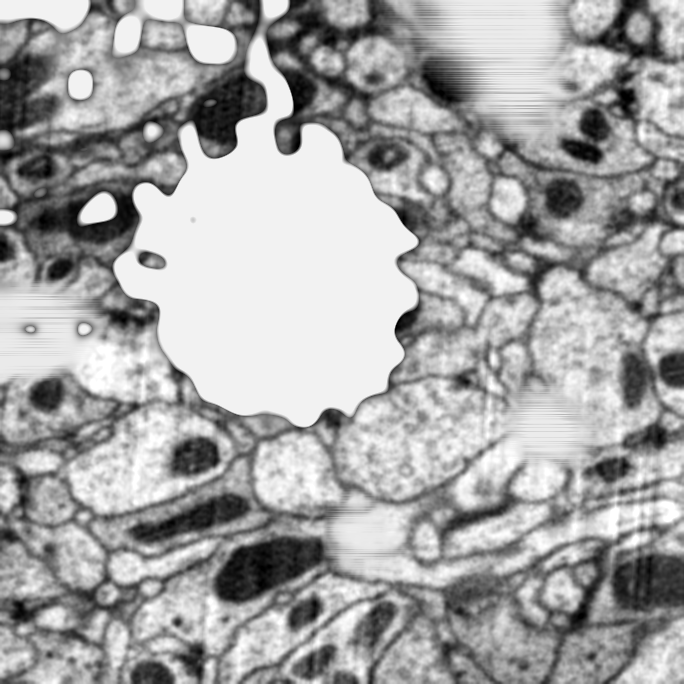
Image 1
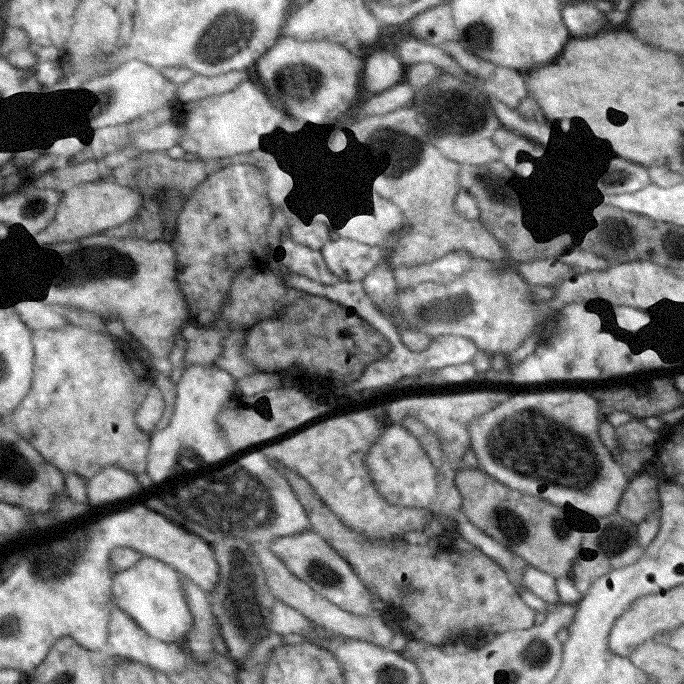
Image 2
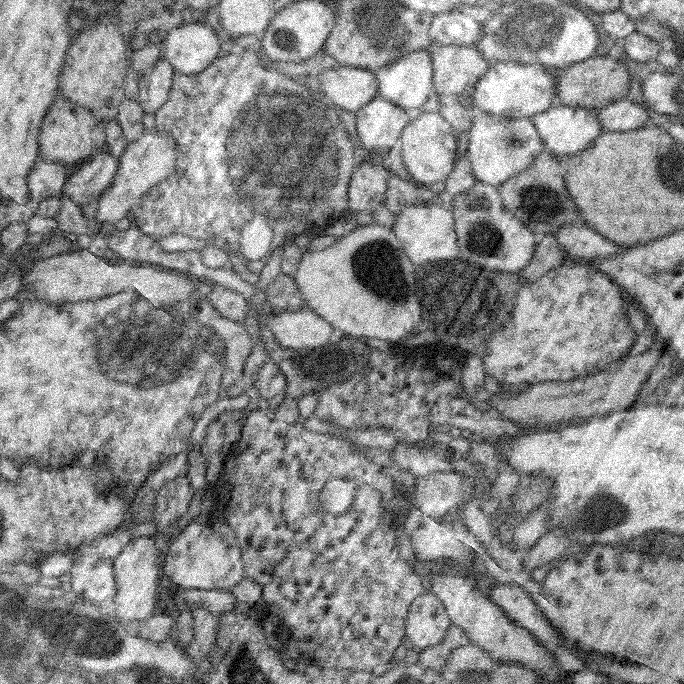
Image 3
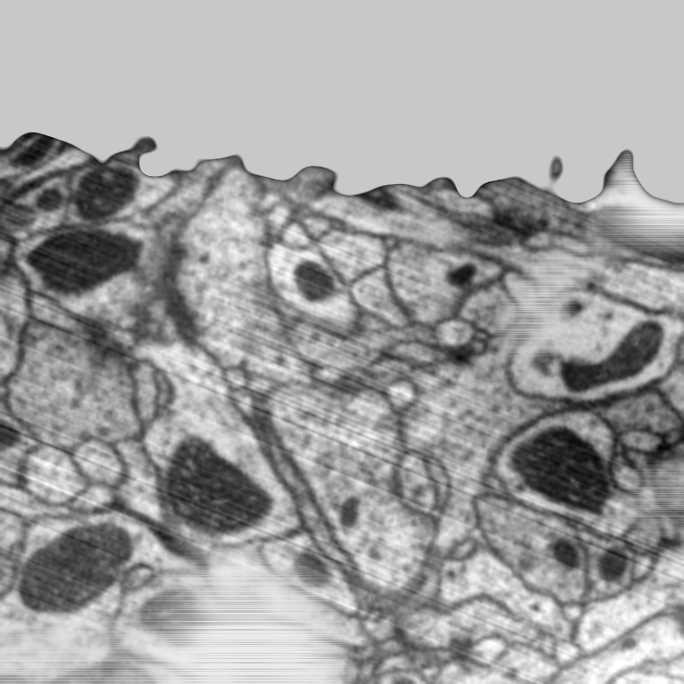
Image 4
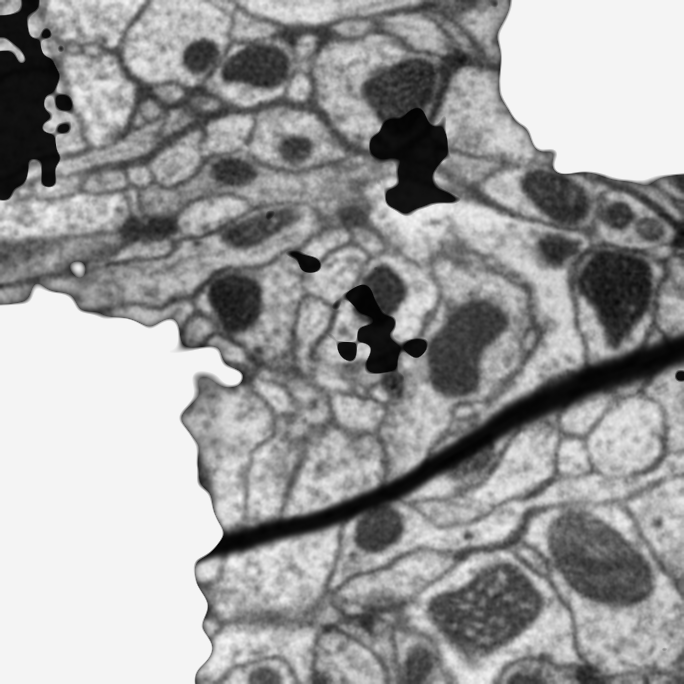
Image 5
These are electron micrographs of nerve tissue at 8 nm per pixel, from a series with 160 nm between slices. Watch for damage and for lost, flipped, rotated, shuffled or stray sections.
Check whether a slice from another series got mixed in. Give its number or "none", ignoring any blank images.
3

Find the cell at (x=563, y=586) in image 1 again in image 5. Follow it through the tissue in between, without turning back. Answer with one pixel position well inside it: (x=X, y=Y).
(x=495, y=608)

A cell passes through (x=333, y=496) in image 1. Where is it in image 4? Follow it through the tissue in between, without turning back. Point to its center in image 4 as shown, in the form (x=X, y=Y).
(x=414, y=486)

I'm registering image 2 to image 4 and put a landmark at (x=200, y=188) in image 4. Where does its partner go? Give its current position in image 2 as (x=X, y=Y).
(x=202, y=197)

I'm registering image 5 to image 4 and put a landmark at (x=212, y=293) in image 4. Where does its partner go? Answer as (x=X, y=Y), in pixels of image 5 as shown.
(x=479, y=315)

